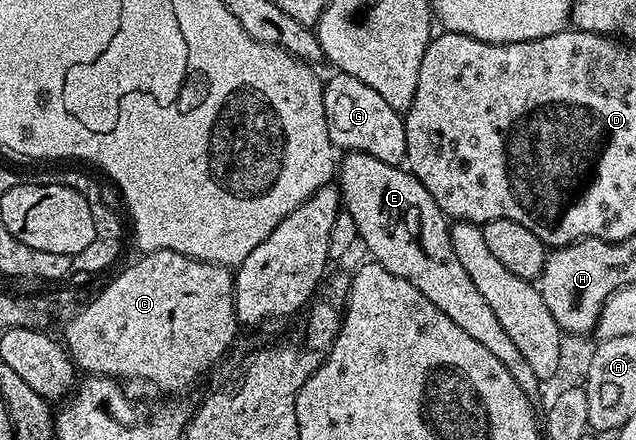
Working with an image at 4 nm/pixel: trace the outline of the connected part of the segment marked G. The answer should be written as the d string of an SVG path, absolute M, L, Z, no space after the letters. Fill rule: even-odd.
M336 72L324 80L326 130L332 147L347 152L361 152L381 162L403 165L406 160L406 130L401 113L388 105L376 91L345 72Z

